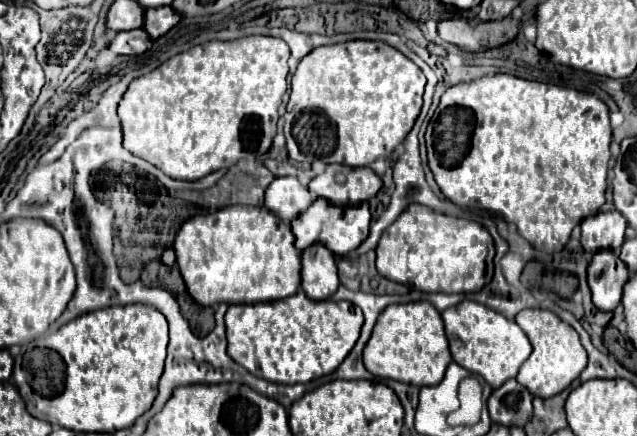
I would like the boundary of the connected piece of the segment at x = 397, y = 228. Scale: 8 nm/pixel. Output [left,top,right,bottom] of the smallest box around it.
[377,204,493,292]

